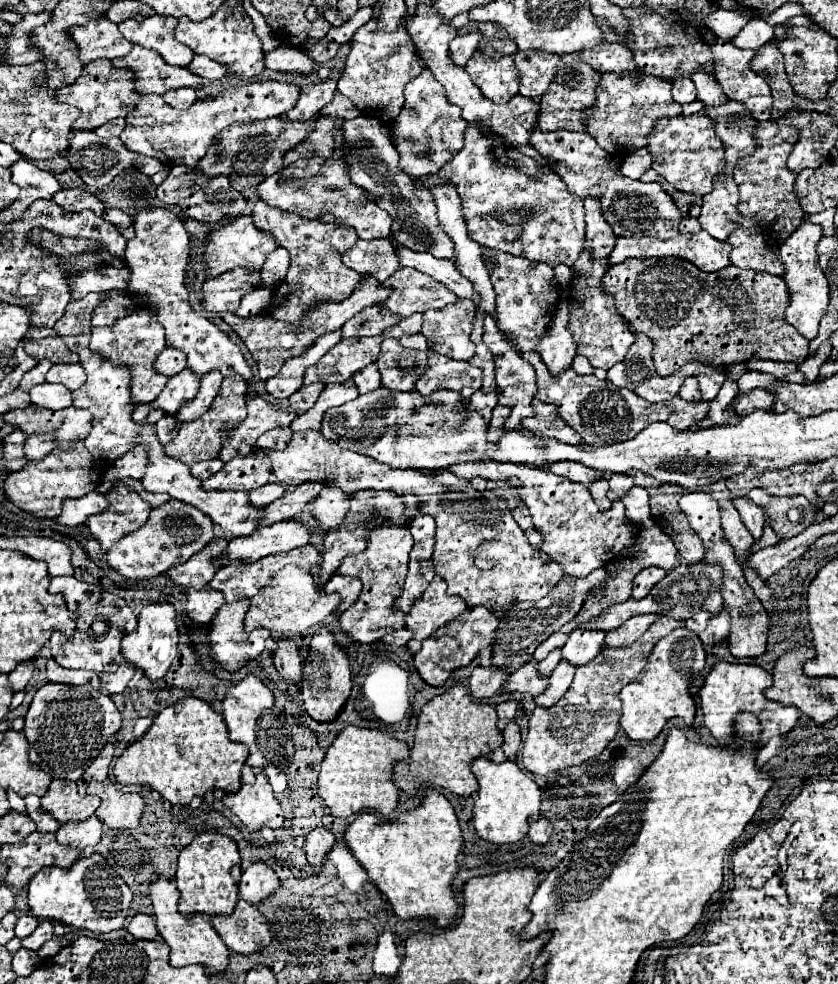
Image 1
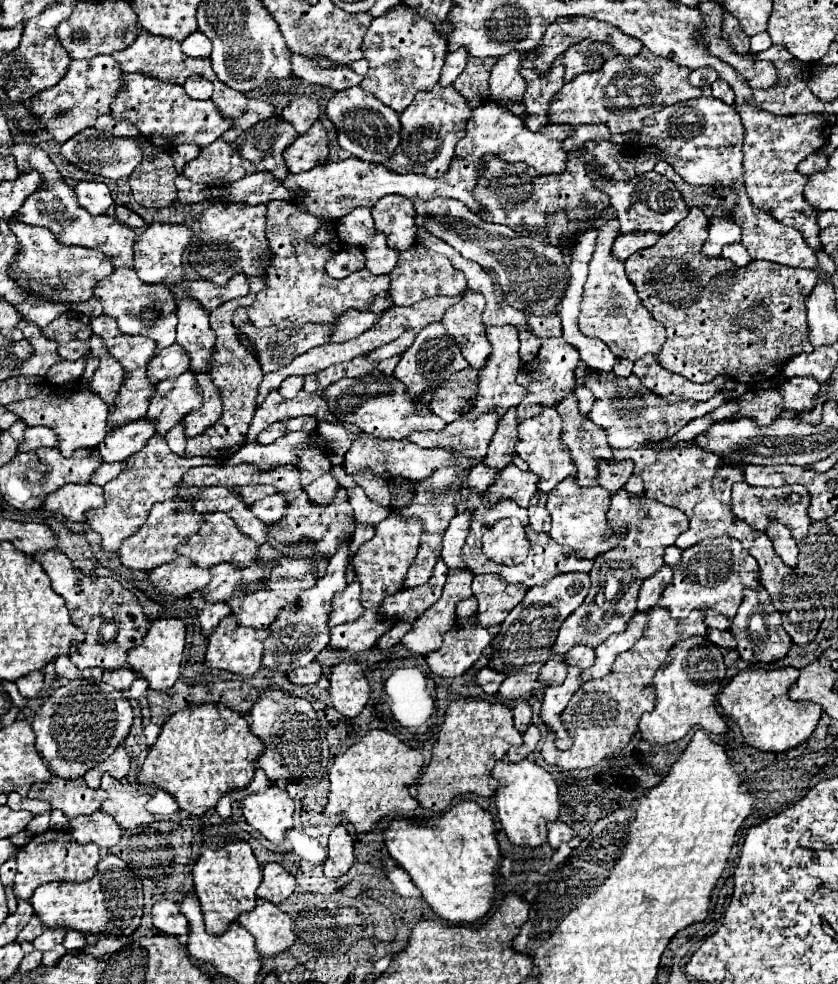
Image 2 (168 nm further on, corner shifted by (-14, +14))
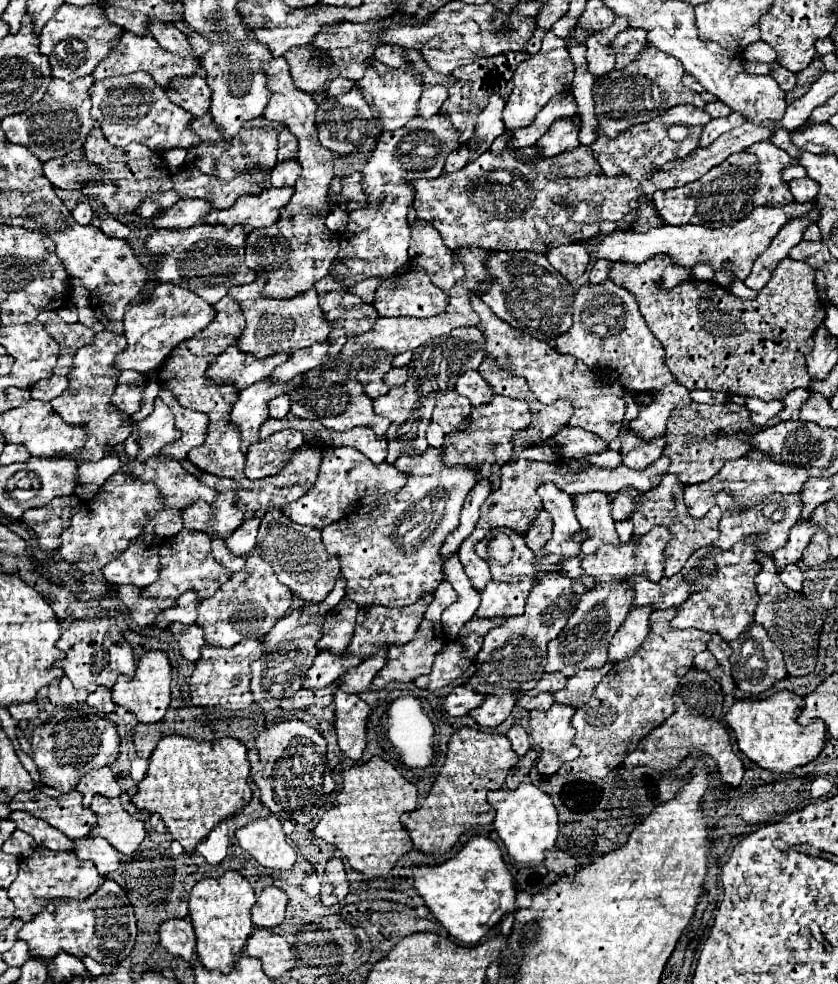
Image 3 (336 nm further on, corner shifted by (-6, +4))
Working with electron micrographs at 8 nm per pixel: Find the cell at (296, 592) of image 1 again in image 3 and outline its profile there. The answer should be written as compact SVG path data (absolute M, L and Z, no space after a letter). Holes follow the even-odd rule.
M258 552L248 556L246 566L240 572L234 572L230 580L216 590L216 594L198 606L196 624L204 628L206 642L222 648L230 648L244 638L256 638L268 634L268 630L280 620L292 604L292 592L288 586L278 582L276 572L268 562L264 562Z

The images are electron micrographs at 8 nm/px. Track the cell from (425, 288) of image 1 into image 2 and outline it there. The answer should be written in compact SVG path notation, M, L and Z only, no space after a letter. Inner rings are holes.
M416 244L398 256L398 264L390 274L390 296L396 306L412 306L424 298L432 296L458 296L466 290L466 280L460 270L456 270L450 260L438 252L426 250Z

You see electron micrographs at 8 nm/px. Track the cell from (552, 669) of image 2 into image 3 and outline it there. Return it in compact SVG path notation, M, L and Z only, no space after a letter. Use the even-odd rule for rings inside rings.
M536 694L524 696L524 702L518 702L526 710L548 710L554 704L554 694Z

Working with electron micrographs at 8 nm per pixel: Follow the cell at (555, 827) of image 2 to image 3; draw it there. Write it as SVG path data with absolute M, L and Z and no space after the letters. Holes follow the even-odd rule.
M548 850L546 852L546 860L544 860L546 868L548 870L554 870L556 874L570 874L580 862L570 854L570 852L564 852L564 850Z

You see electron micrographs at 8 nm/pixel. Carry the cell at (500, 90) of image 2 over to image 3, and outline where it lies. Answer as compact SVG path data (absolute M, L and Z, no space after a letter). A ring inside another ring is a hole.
M492 94L492 98L488 98L488 106L478 116L478 124L474 130L476 138L478 138L478 146L476 146L476 150L470 152L470 160L478 158L482 152L486 152L488 146L492 144L492 140L506 130L504 122L502 122L504 104L506 104L506 100L500 98L498 94Z

